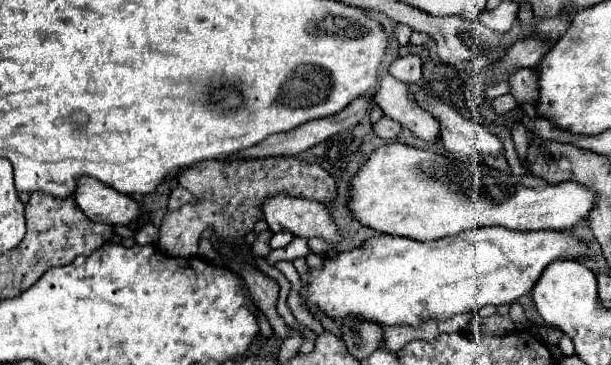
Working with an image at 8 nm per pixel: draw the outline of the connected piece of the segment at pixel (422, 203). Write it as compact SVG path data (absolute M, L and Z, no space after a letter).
M399 141L385 143L375 149L367 163L351 179L351 199L347 203L349 213L355 221L365 227L371 227L379 233L409 237L415 241L435 241L441 237L457 235L461 231L471 231L477 227L501 225L513 231L535 231L535 229L569 229L579 221L587 219L587 213L595 205L595 193L579 183L561 183L551 185L545 179L527 175L515 177L503 173L485 163L461 161L437 151L415 149Z

